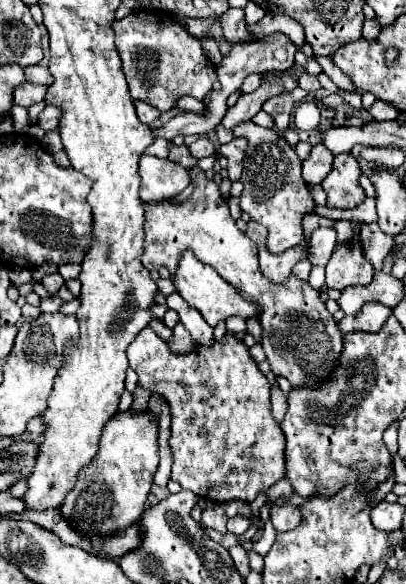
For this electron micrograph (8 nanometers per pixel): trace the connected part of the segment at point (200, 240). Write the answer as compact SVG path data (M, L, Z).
M191 167L189 175L191 183L195 183L195 189L187 201L151 201L145 205L143 265L147 265L149 271L165 265L173 279L183 253L187 249L193 251L201 263L215 267L215 271L219 271L227 283L235 285L247 299L261 305L261 345L275 375L283 375L291 385L315 385L325 381L327 373L331 373L331 369L337 365L339 353L343 349L343 335L339 333L331 313L325 309L325 303L319 299L319 291L295 275L287 277L283 283L273 283L261 275L257 245L237 229L217 183L207 179L199 167Z

